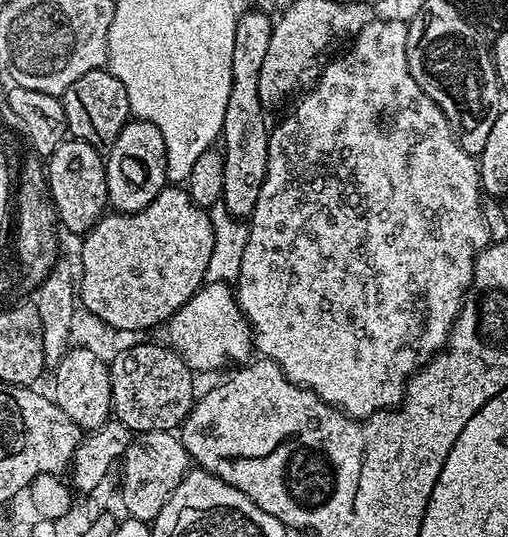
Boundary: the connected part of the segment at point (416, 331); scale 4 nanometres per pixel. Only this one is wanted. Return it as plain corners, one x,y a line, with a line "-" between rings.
389,18
389,20
372,19
371,23
366,24
353,37
349,47
351,49
344,56
337,57
338,55
336,55
324,63
323,72
319,75
319,80
314,88
310,89
298,101
300,104
276,128
274,126
270,129
270,136
268,138
268,168
264,184
261,186
257,197
256,206
249,217
245,255
241,258
241,274
237,281
237,299
244,318
250,324
254,351
260,357
272,360
273,363
278,364
279,369
287,375
287,379
292,380
294,384
300,384
302,388
308,388
310,392
316,392
325,403
332,404
339,411
344,412
346,416
366,418
372,416
375,412
386,412
399,407
399,403
403,401
403,394
407,390
407,382
410,380
411,375
418,372
436,352
443,351
447,337
451,335
451,328
455,325
457,317
459,317
459,311
463,308
464,299
470,289
473,270
475,269
475,259
487,247
489,237
487,234
487,223
483,217
479,165
476,157
470,156
460,146
459,141
455,139
455,131
451,129
451,123
445,118
445,114
435,105
433,98
429,98
429,94
425,94
425,90
421,90
421,86
417,86
407,61
407,24
396,18

